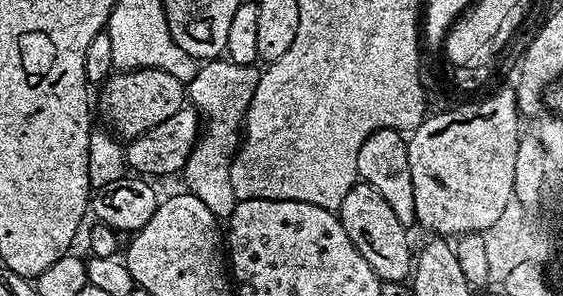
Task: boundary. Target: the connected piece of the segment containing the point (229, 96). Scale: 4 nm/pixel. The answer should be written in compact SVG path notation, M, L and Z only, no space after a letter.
M207 60L202 66L203 83L195 90L194 103L201 111L201 133L182 168L181 179L187 185L184 186L186 193L197 196L197 200L201 200L215 218L226 220L231 217L237 201L237 182L231 179L231 165L239 150L247 109L253 100L253 92L257 92L261 70L258 65L233 64L229 60Z

